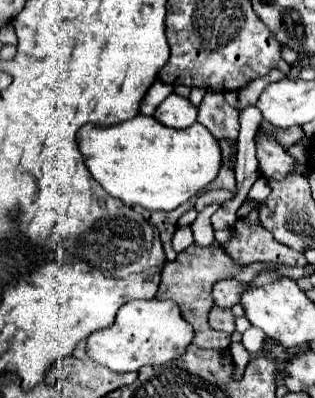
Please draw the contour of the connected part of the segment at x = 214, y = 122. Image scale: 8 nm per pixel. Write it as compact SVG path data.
M208 91L198 107L198 121L212 131L216 139L224 139L236 143L236 135L240 131L238 111L230 107L222 93Z

